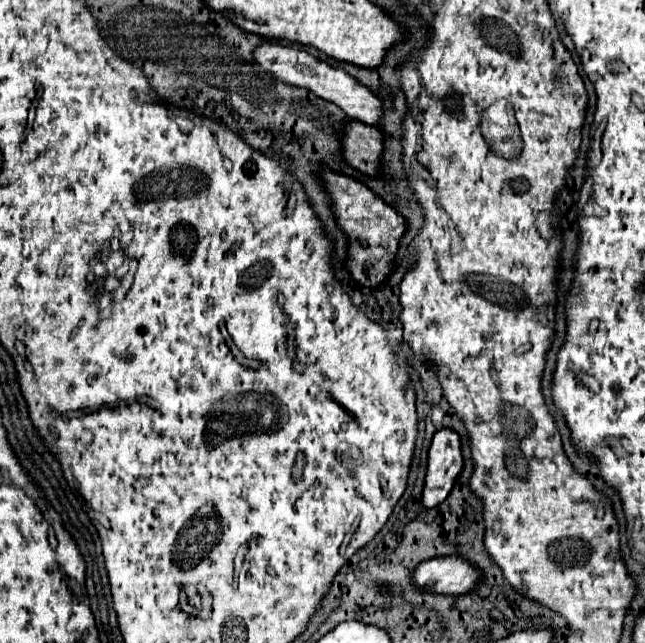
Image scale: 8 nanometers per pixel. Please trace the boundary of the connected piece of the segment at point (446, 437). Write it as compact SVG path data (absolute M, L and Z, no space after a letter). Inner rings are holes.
M440 429L428 453L428 473L422 493L424 507L440 505L452 491L458 475L462 473L464 457L460 447L460 435L454 429Z

